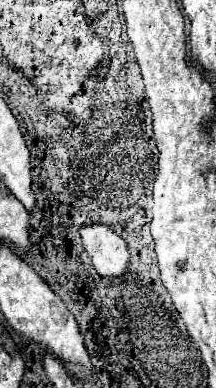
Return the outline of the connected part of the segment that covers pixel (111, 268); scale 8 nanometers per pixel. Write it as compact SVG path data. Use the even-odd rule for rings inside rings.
M86 225L80 229L80 237L82 247L100 277L118 277L124 273L130 253L124 239L108 225Z

